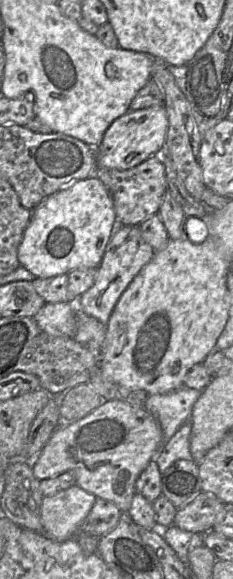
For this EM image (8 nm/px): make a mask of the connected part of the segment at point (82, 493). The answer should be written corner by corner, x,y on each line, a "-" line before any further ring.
75,484
53,496
43,497
40,516
46,537
57,542
76,539
85,553
98,554
100,537
79,533
96,500
96,496

